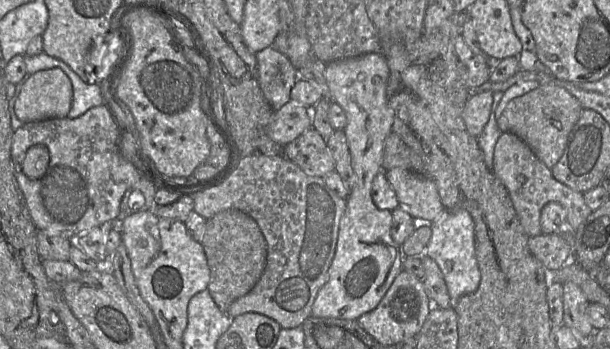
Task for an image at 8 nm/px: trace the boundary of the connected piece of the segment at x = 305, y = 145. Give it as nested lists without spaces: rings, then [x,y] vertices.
[[[313,127],[283,146],[283,155],[307,175],[323,177],[335,170],[327,141]]]

